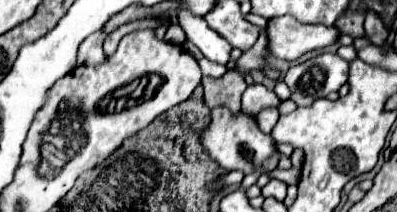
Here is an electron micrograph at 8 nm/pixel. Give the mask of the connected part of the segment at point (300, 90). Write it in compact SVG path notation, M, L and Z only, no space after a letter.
M320 54L298 66L292 66L284 76L290 88L290 100L296 106L310 106L330 92L338 92L348 80L348 62L336 54Z

